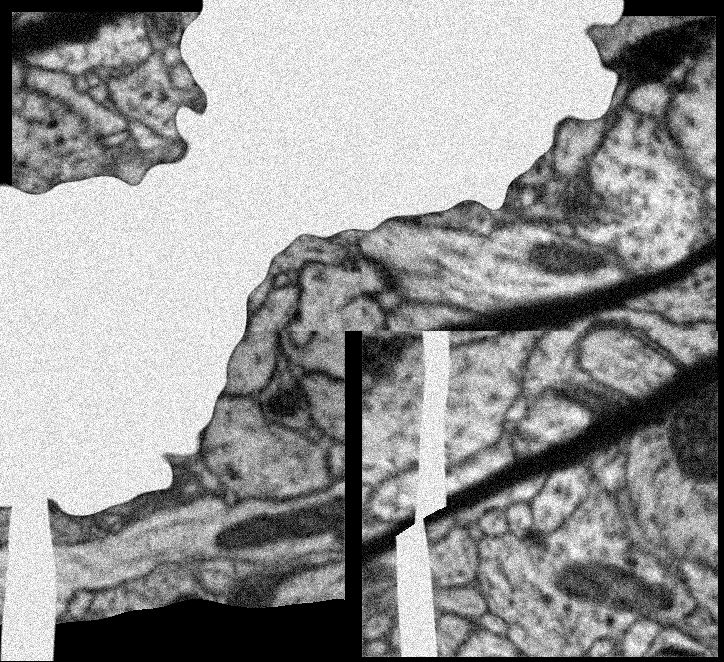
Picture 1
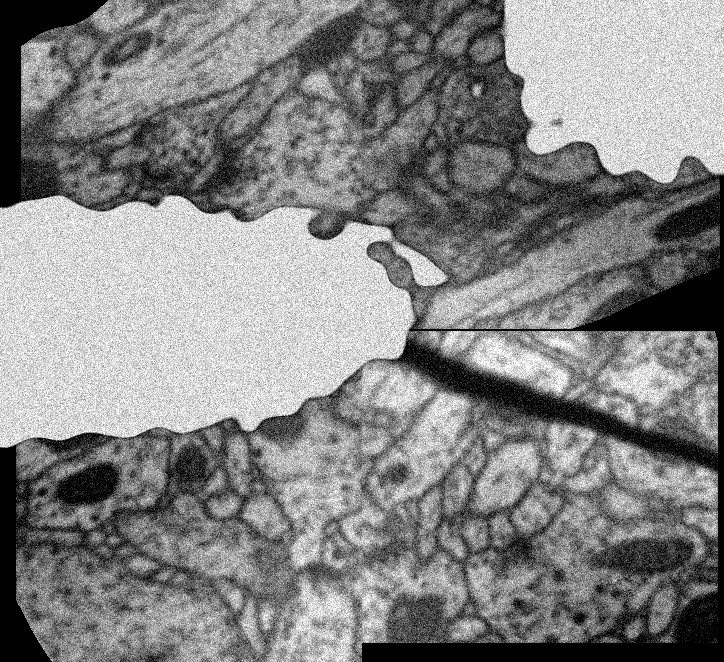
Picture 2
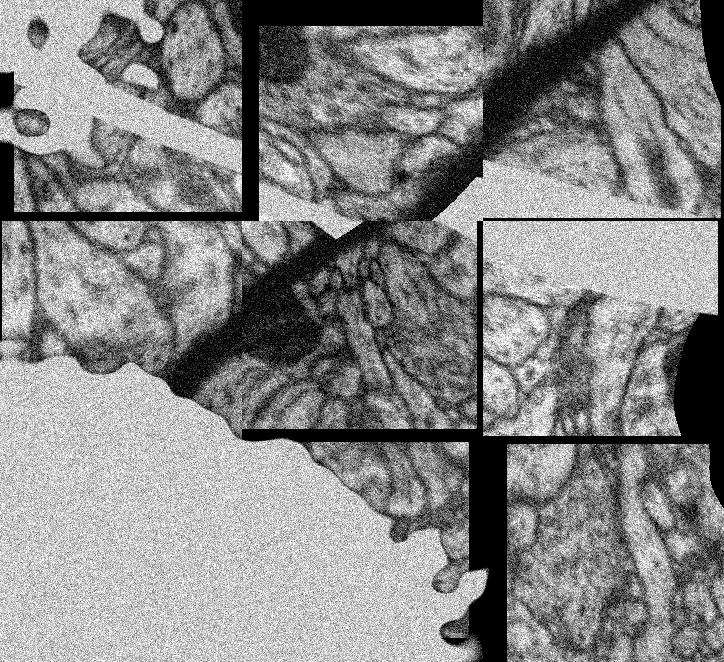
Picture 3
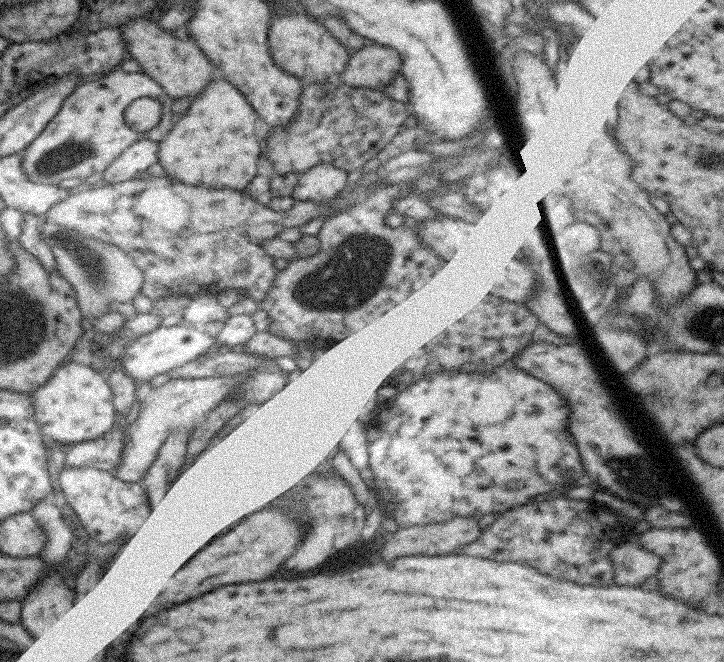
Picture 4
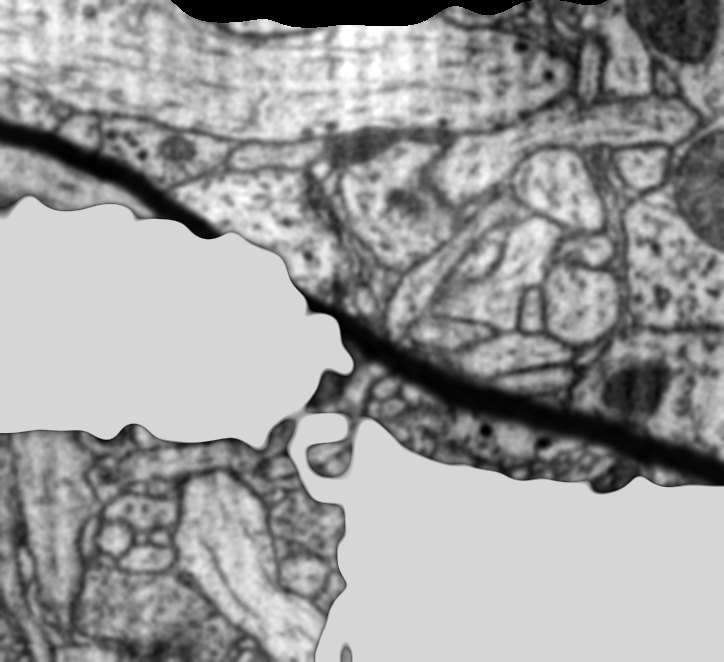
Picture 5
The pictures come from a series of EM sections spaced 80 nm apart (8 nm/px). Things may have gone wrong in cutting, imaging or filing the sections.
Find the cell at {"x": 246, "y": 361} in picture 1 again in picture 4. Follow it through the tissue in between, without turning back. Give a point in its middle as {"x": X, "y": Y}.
{"x": 212, "y": 144}

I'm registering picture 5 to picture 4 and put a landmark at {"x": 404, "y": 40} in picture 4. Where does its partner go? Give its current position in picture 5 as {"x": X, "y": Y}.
{"x": 270, "y": 591}

